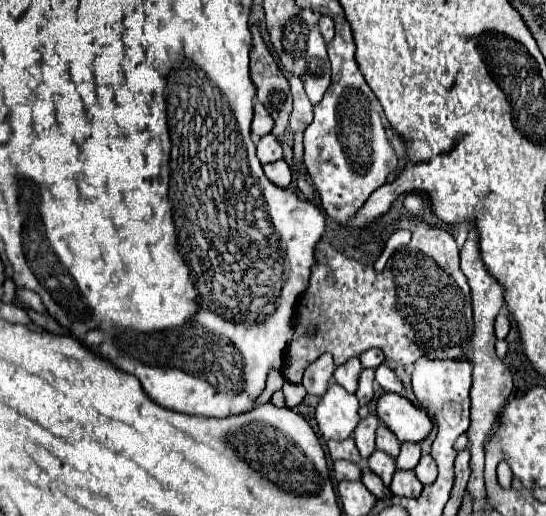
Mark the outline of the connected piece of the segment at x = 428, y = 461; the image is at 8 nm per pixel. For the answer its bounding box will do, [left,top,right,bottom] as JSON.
[414,454,438,484]

